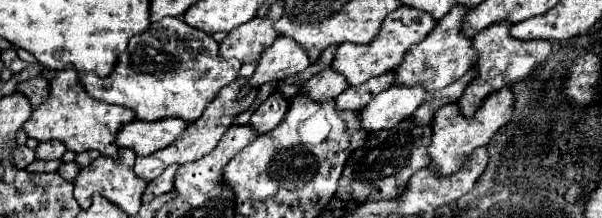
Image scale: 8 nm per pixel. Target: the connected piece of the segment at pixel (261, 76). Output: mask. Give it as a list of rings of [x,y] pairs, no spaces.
[[[278,37],[272,49],[264,49],[254,75],[250,77],[250,85],[260,87],[270,81],[280,81],[284,77],[302,73],[310,65],[308,51],[290,37]]]

